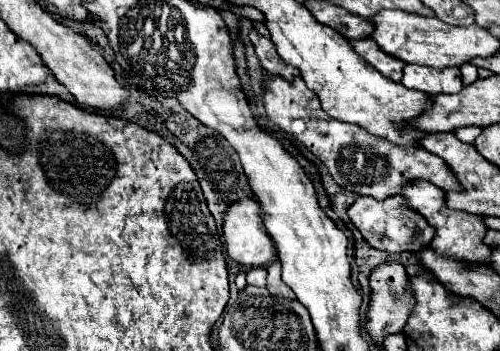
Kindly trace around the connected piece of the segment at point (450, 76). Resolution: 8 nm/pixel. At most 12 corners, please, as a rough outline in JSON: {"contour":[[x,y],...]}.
{"contour":[[404,66],[402,84],[428,96],[462,90],[460,70]]}

